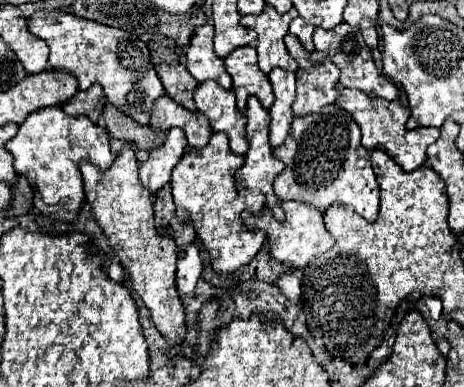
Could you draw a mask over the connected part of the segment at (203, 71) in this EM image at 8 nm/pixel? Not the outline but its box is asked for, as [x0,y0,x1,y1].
[186,24,232,90]

